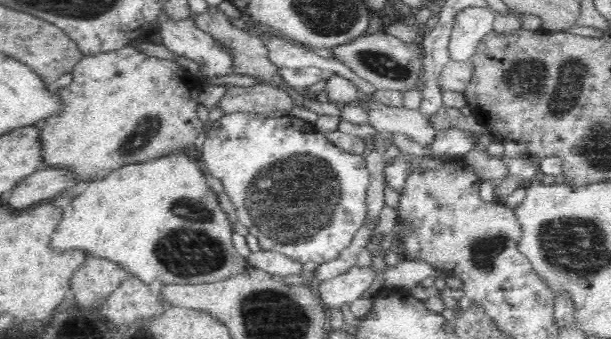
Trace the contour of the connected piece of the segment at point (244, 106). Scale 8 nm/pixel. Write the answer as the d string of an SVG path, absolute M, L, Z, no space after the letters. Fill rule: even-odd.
M263 84L252 87L233 86L220 99L217 106L225 114L256 112L268 115L275 111L290 112L294 107L294 101L276 86Z

